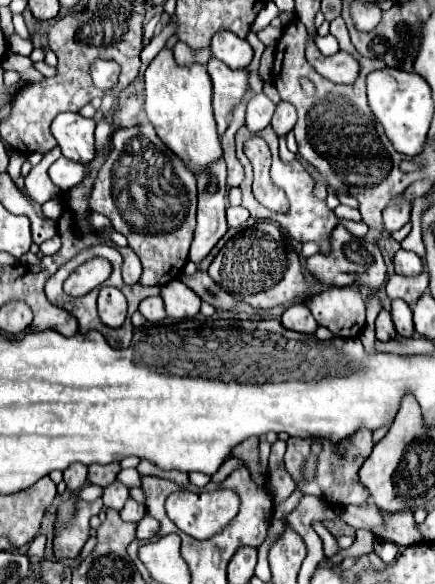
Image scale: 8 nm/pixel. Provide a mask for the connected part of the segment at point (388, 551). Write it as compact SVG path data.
M375 539L375 553L389 565L397 557L397 545L387 543L387 541L381 541L381 539Z

